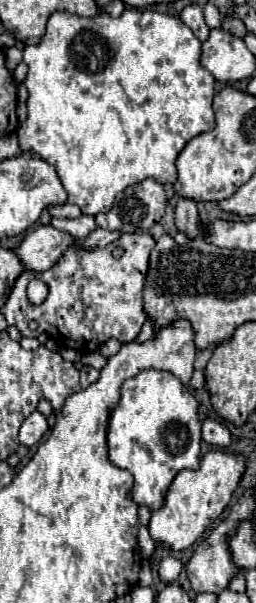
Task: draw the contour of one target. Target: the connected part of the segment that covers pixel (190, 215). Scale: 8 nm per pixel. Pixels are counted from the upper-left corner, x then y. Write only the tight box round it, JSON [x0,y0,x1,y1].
[174,198,200,238]

